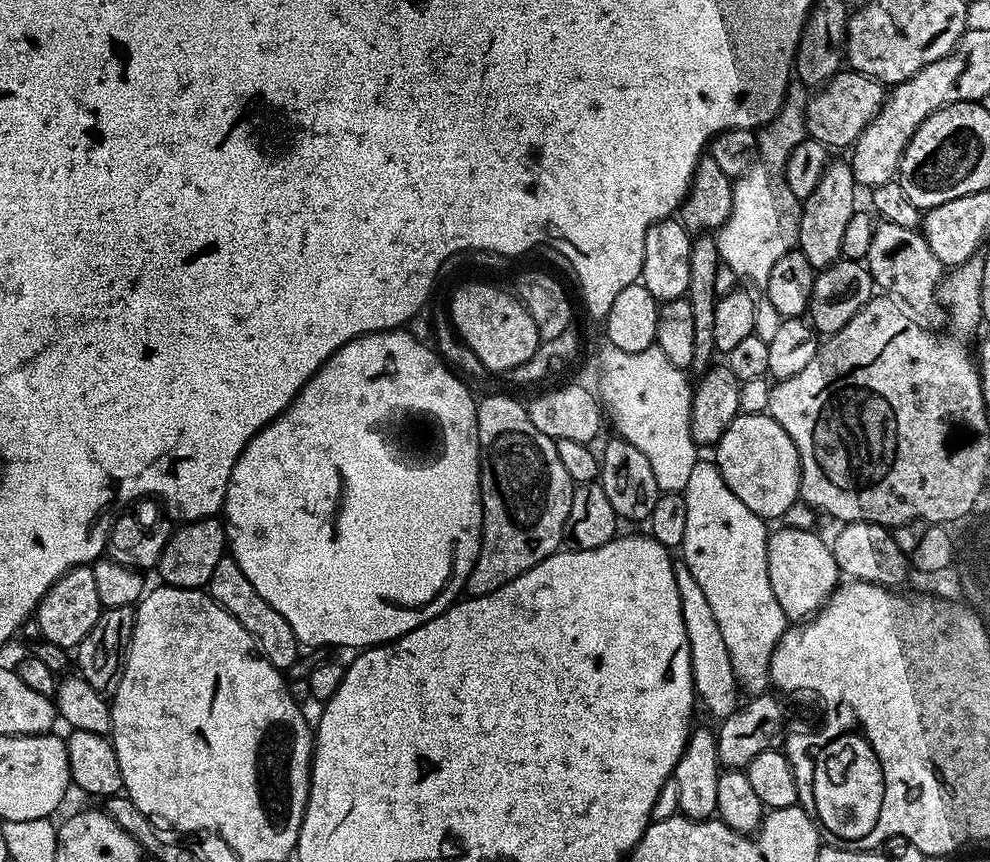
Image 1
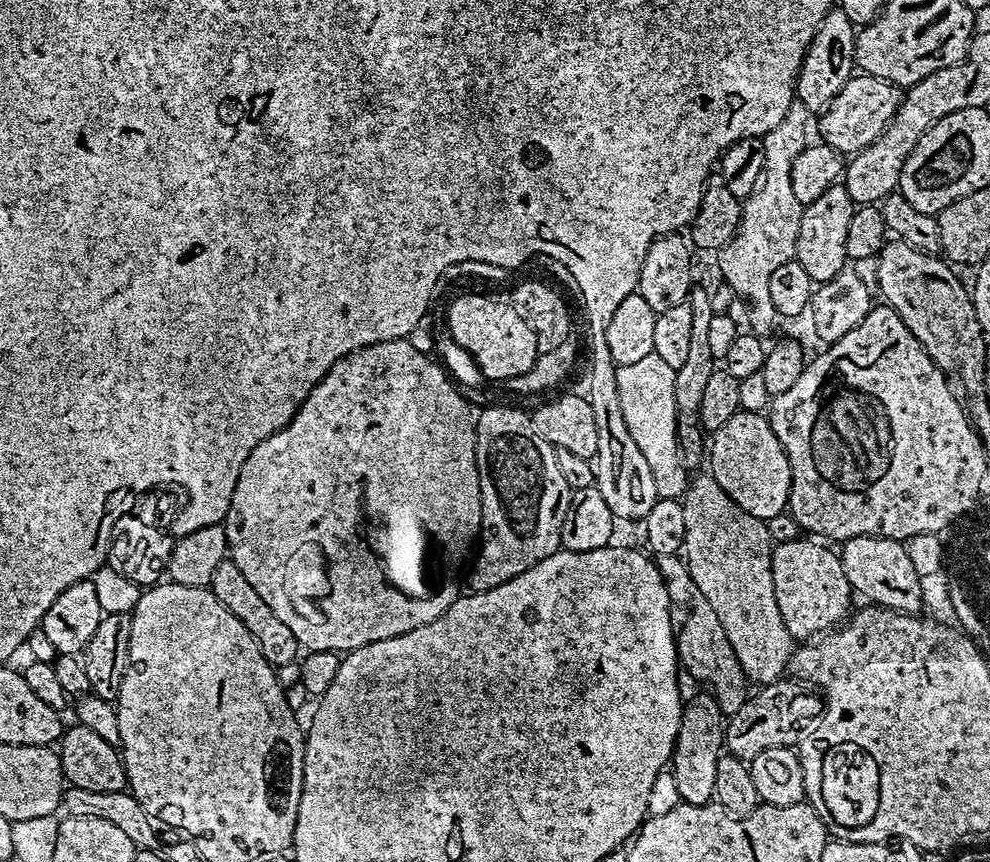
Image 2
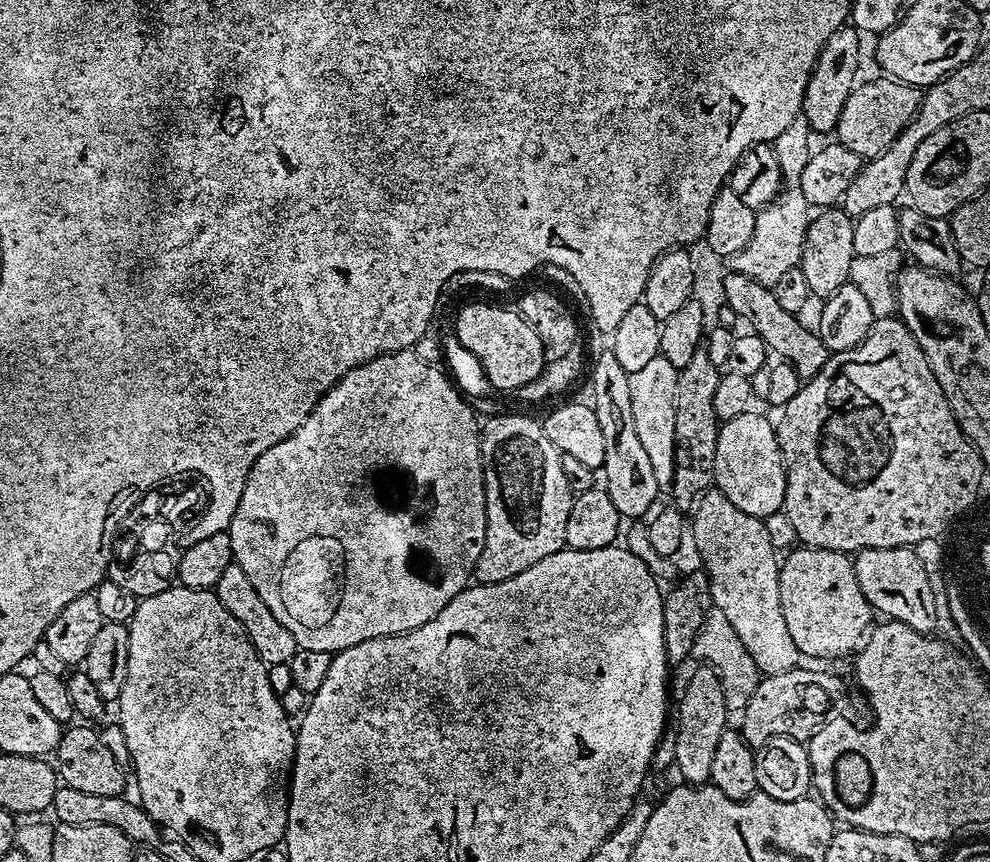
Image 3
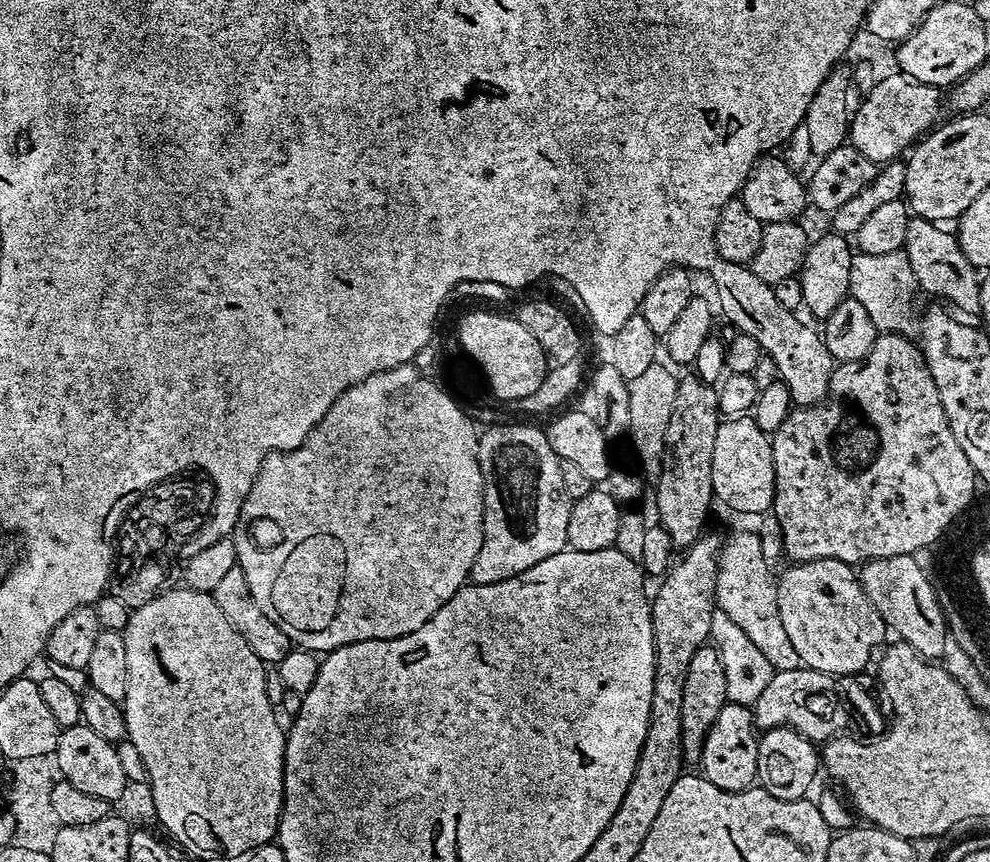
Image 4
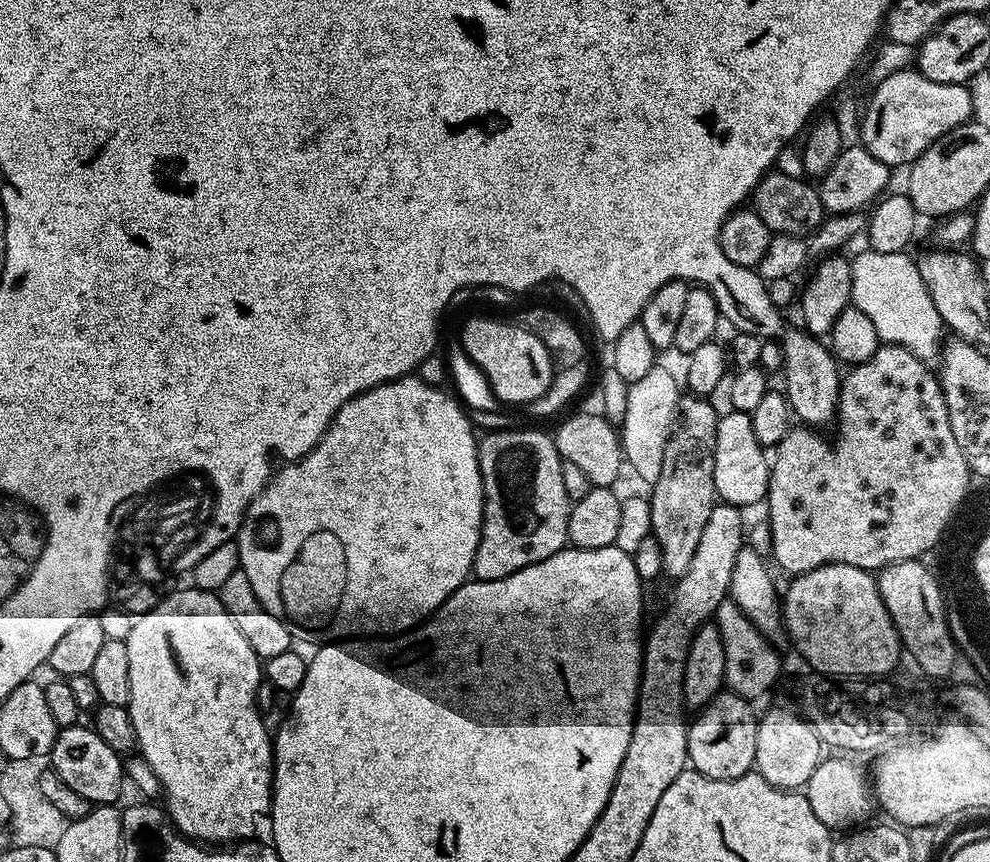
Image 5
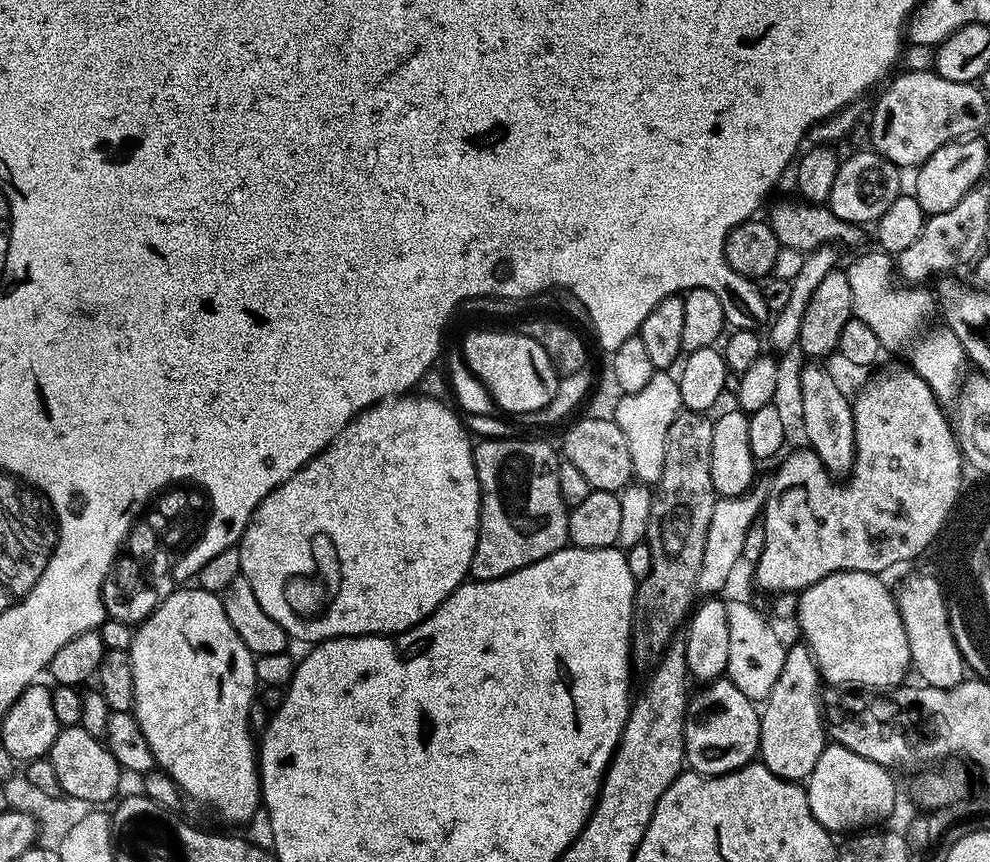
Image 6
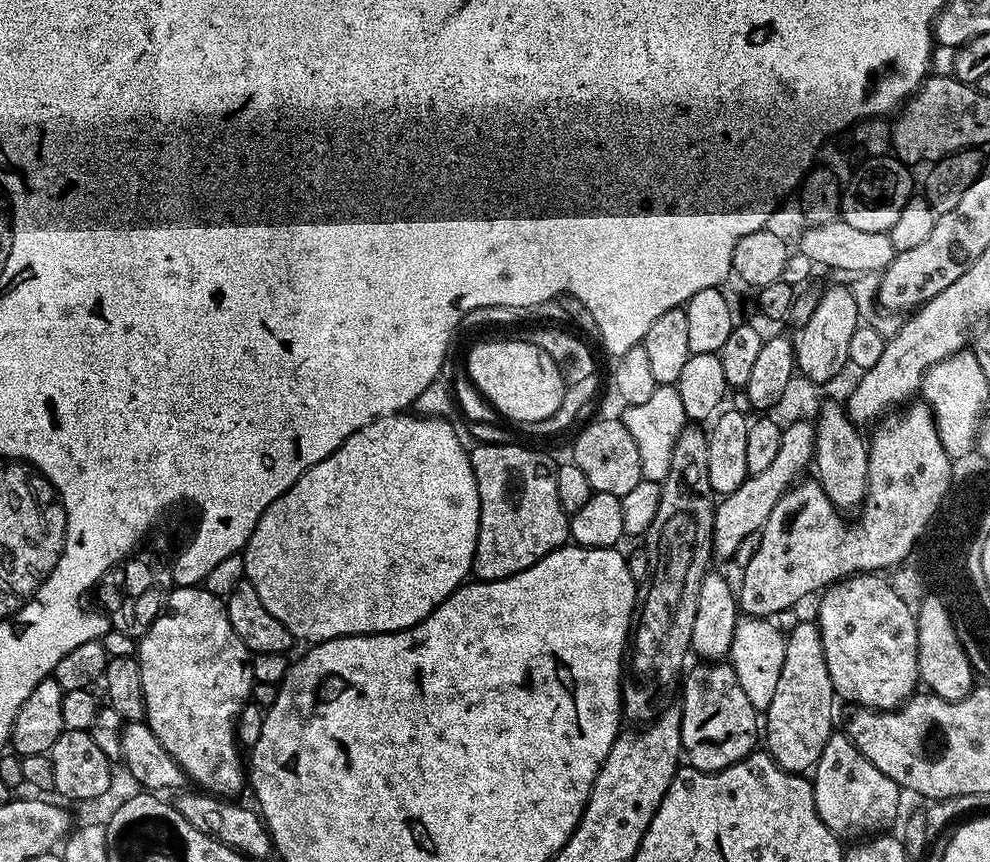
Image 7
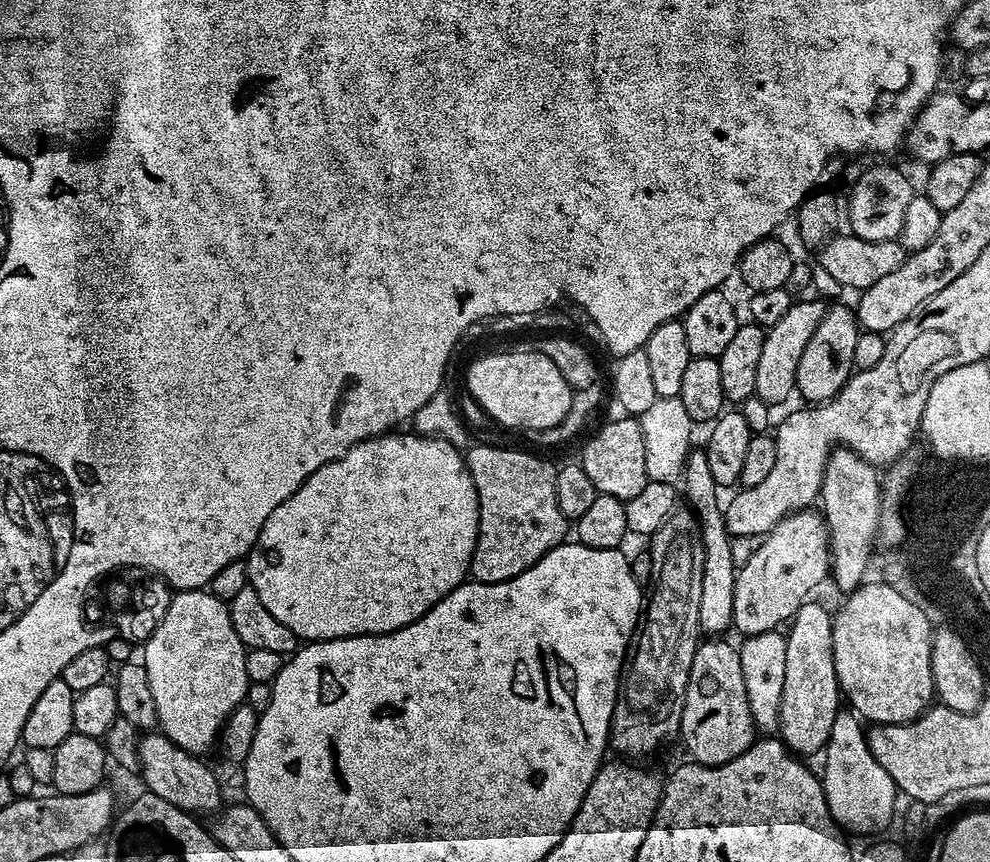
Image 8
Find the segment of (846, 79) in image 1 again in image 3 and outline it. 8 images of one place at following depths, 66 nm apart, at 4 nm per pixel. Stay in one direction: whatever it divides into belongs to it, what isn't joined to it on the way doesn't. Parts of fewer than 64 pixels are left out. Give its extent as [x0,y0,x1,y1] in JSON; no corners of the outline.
[834,78,921,158]

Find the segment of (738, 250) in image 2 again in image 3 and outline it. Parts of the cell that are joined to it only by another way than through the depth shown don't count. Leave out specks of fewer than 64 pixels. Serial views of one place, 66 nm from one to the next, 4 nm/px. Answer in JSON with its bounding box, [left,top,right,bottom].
[726,113,812,288]

